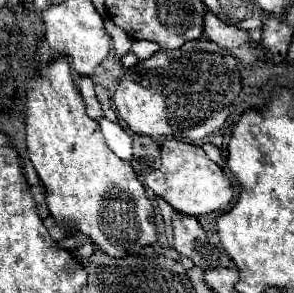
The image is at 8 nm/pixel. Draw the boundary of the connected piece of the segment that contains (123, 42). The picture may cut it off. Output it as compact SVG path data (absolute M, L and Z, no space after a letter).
M105 19L105 29L107 29L107 33L109 33L111 39L113 39L115 55L117 55L117 57L123 57L125 53L129 53L133 39L131 39L131 37L121 29L121 27L117 27L111 19Z

